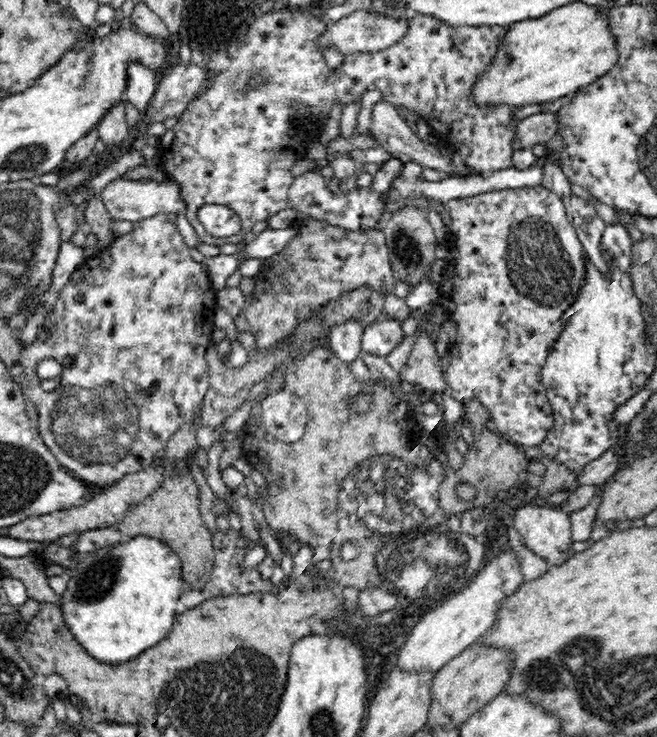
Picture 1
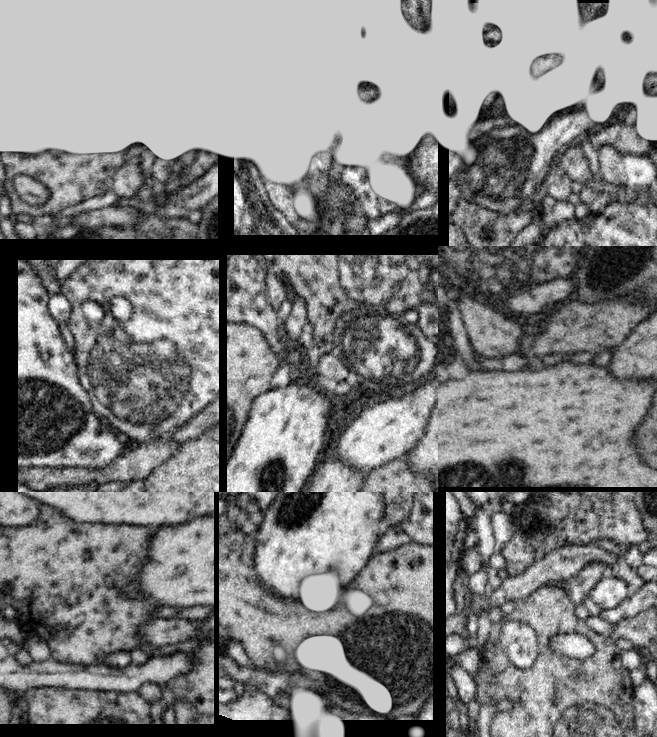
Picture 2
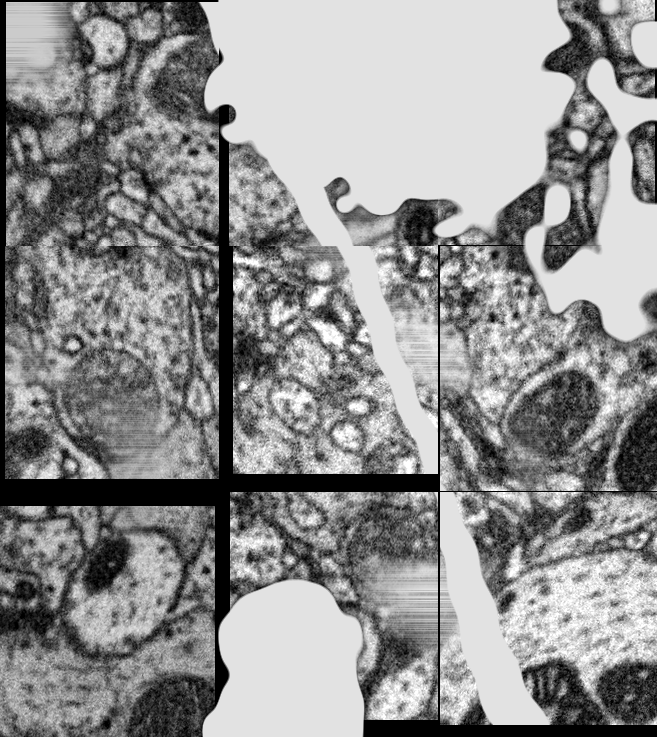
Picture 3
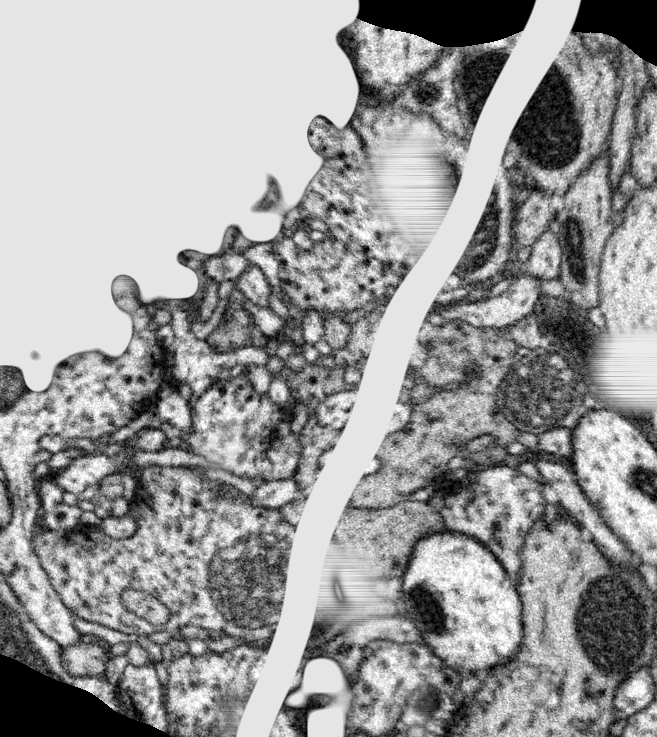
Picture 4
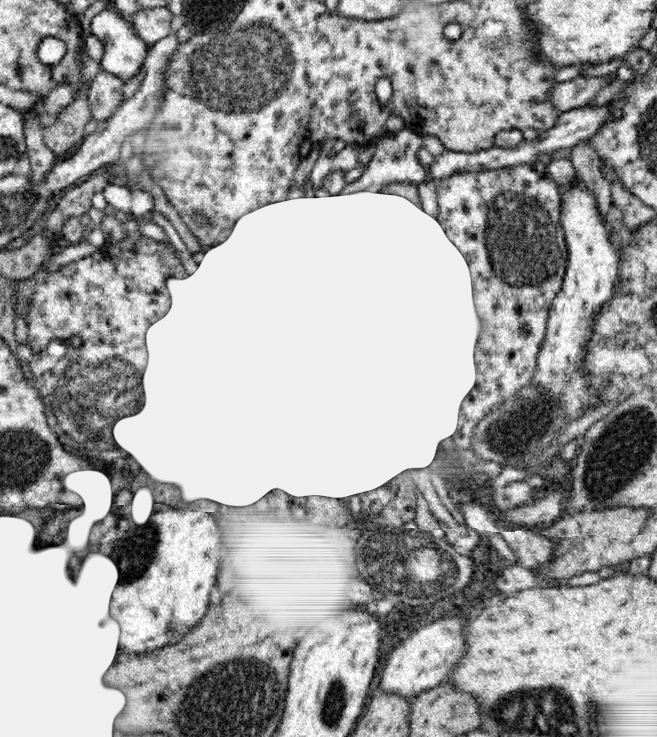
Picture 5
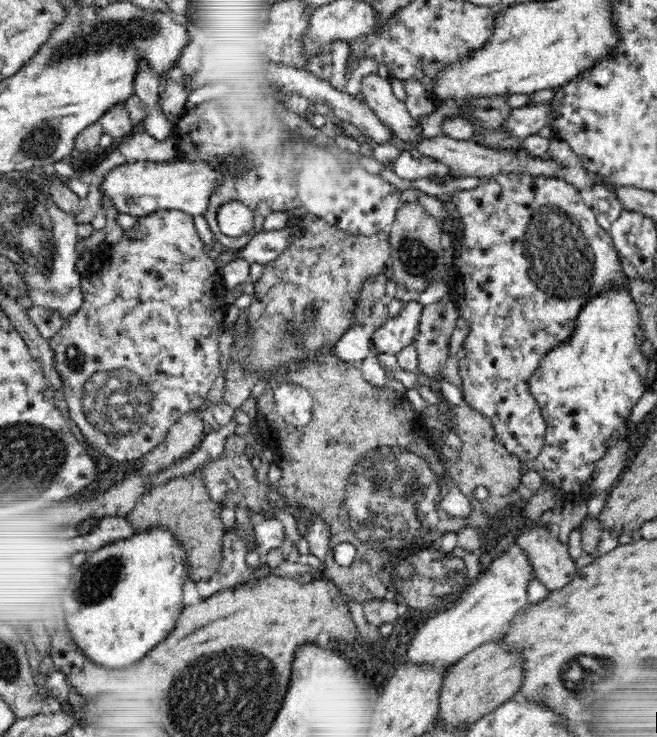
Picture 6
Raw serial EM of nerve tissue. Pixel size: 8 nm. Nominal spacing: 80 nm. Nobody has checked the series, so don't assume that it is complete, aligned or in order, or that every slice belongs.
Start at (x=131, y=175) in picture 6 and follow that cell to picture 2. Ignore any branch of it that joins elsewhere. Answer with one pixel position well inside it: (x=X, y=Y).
(x=617, y=168)

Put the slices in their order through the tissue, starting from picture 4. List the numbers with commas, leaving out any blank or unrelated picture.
4, 3, 5, 2, 1, 6

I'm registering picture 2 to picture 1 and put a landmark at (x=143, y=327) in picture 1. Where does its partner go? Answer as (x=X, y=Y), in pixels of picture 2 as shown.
(x=203, y=298)

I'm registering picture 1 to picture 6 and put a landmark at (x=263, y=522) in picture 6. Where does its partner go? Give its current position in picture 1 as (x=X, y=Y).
(x=250, y=541)

